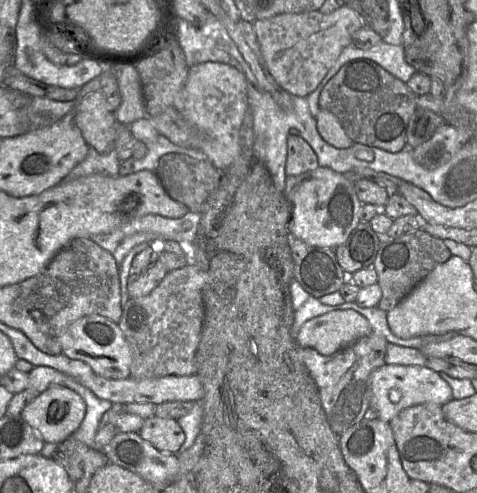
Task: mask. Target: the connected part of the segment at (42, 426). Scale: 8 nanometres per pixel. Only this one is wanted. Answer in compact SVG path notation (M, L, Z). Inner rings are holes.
M54 385L41 392L21 412L27 422L45 443L60 444L80 427L86 404L73 390Z

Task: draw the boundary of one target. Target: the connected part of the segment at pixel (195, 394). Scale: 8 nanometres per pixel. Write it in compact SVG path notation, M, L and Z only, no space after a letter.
M93 374L92 376L78 378L77 381L88 388L98 398L108 400L113 405L127 405L130 403L152 403L159 405L174 401L200 402L204 394L202 383L196 374L189 376L165 376L151 379L128 377L119 380L106 379Z

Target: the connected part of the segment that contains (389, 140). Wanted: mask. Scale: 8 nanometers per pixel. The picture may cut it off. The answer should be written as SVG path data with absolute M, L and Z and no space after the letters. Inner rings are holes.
M357 58L345 63L327 82L319 96L319 107L333 113L355 143L395 153L408 148L407 127L418 106L417 95L407 83L376 62Z

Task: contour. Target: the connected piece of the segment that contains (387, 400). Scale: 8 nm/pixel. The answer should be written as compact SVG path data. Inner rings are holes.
M384 364L371 375L371 391L369 408L378 412L378 419L389 423L406 408L427 403L443 406L454 399L451 387L439 373L417 365Z

